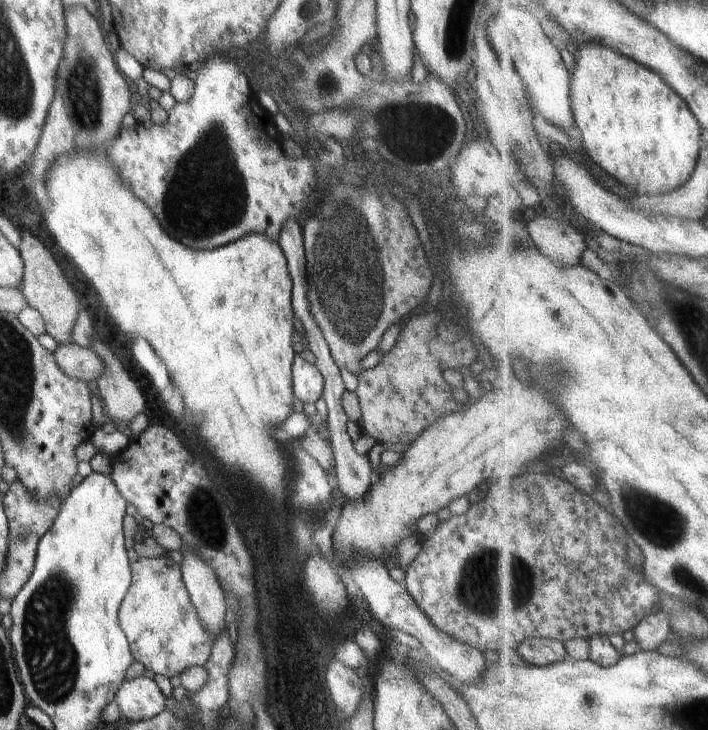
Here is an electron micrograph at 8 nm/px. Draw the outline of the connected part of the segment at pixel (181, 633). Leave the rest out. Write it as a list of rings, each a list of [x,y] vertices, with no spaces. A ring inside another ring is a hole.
[[[133,549],[127,551],[127,558],[130,562],[132,581],[128,593],[122,600],[118,621],[120,629],[126,636],[133,661],[168,679],[183,674],[188,668],[204,667],[210,659],[214,638],[206,631],[197,616],[182,581],[181,566],[170,557],[160,556],[152,559],[138,557]]]

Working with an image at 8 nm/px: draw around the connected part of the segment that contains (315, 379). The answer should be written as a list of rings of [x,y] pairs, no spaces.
[[[295,356],[291,370],[294,397],[302,403],[315,404],[323,396],[324,382],[315,365]]]

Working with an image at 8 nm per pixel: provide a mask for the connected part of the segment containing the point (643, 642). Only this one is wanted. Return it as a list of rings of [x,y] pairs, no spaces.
[[[660,611],[652,616],[648,616],[638,626],[635,630],[635,641],[646,652],[655,652],[660,646],[664,646],[665,641],[671,639],[673,633],[674,628],[672,628],[670,614]]]

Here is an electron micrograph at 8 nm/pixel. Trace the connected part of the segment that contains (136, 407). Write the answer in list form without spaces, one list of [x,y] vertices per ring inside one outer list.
[[[96,334],[92,336],[90,350],[96,352],[104,362],[104,372],[97,380],[100,390],[99,408],[106,411],[107,419],[117,419],[117,423],[114,422],[116,429],[118,424],[128,426],[135,416],[146,412],[146,402],[134,380],[126,374],[120,360]]]

